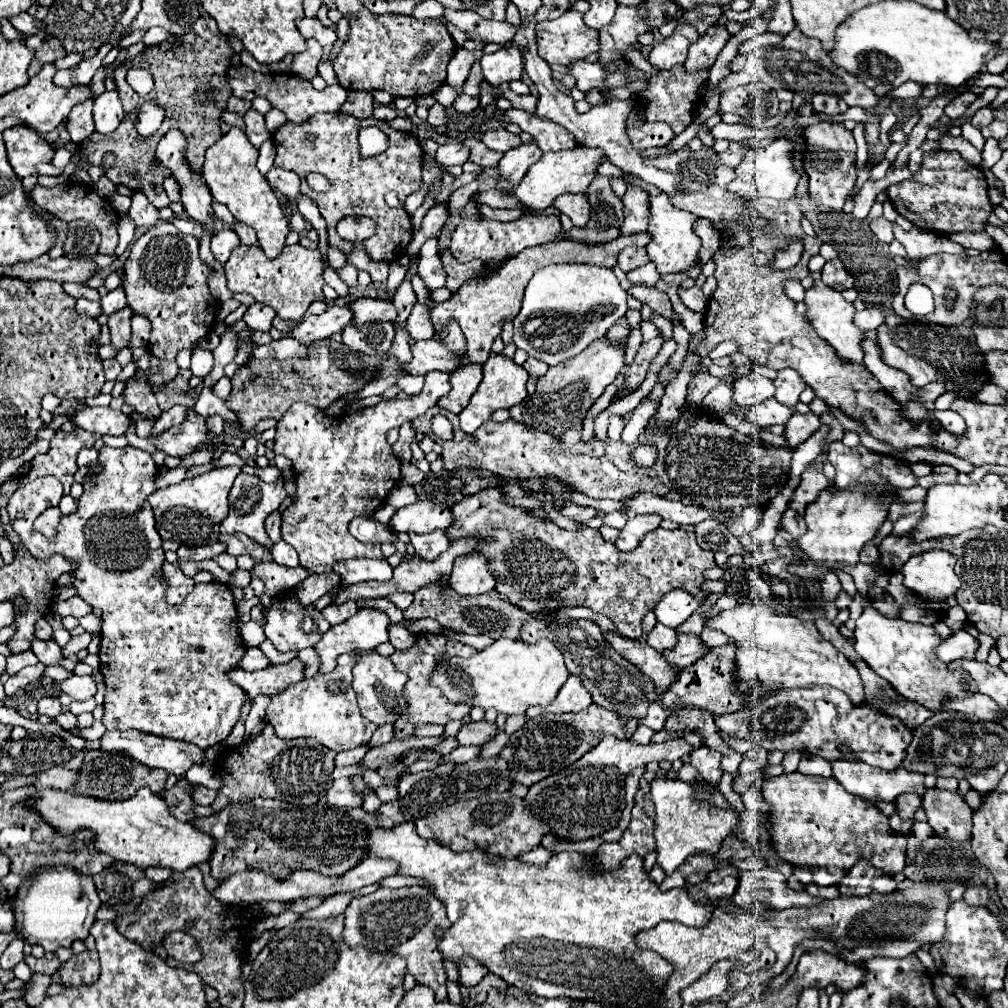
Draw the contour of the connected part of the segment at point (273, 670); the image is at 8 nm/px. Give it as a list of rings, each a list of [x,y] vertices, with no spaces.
[[[292,659],[286,665],[270,665],[262,671],[234,669],[228,673],[228,677],[236,685],[240,685],[250,699],[254,699],[256,695],[276,695],[286,685],[304,679],[304,663],[300,659]]]

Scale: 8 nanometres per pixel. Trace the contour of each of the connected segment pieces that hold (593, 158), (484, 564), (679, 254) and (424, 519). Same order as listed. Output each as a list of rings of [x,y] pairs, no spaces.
[[[576,145],[574,149],[558,151],[558,153],[544,153],[542,159],[538,159],[536,165],[532,165],[528,169],[522,183],[518,187],[514,187],[514,195],[526,205],[528,211],[546,209],[562,193],[586,193],[592,179],[598,175],[598,165],[604,159],[606,159],[604,151],[590,149],[584,145]]]
[[[474,553],[456,559],[448,583],[458,595],[480,595],[494,589],[496,577],[488,569],[488,557]]]
[[[660,193],[658,197],[650,197],[650,227],[648,233],[652,233],[652,241],[646,245],[646,253],[650,261],[656,265],[660,275],[670,273],[686,273],[690,279],[696,279],[700,275],[700,261],[698,261],[698,249],[700,239],[694,235],[692,227],[696,223],[696,215],[676,209],[670,203],[670,197]]]
[[[416,501],[396,511],[390,527],[394,531],[406,533],[432,533],[438,529],[448,529],[452,525],[452,511],[446,505],[436,505],[432,501]]]

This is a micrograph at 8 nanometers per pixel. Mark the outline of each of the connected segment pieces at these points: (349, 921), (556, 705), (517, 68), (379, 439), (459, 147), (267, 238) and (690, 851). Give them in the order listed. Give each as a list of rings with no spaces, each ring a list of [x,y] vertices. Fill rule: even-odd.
[[[380,887],[372,895],[354,897],[344,915],[346,919],[342,935],[350,947],[362,945],[380,953],[390,951],[402,955],[408,963],[408,973],[414,975],[416,983],[434,989],[436,999],[446,999],[446,971],[442,965],[444,957],[438,951],[434,929],[448,929],[448,917],[440,899],[436,899],[426,887]]]
[[[574,675],[568,677],[568,681],[564,683],[564,687],[560,689],[560,693],[556,695],[556,699],[546,705],[546,707],[530,707],[526,711],[526,717],[538,717],[542,713],[568,713],[568,711],[582,711],[588,709],[592,705],[592,697],[586,691],[586,687],[582,685],[582,681]]]
[[[516,45],[502,47],[496,53],[486,53],[480,61],[482,65],[482,75],[488,83],[492,85],[502,85],[504,81],[514,81],[522,77],[524,71],[524,61],[522,53],[518,51]]]
[[[432,371],[426,375],[424,389],[418,395],[408,397],[404,401],[402,399],[390,399],[390,401],[378,403],[374,407],[362,407],[358,411],[344,413],[340,417],[328,417],[322,413],[322,409],[300,401],[300,403],[294,403],[284,413],[284,417],[276,425],[274,453],[284,455],[292,461],[296,487],[298,487],[298,491],[296,491],[298,499],[282,515],[282,539],[298,551],[302,567],[306,567],[312,573],[328,573],[328,571],[332,571],[332,565],[336,561],[354,559],[354,557],[384,559],[380,545],[358,541],[348,531],[348,525],[354,517],[374,515],[376,509],[386,501],[390,491],[400,483],[400,461],[396,459],[392,447],[388,445],[386,433],[392,427],[400,427],[404,421],[414,421],[416,417],[426,413],[448,391],[450,391],[450,373]]]
[[[446,143],[436,151],[436,159],[440,165],[462,165],[468,161],[468,149],[462,143]]]
[[[232,127],[230,133],[222,135],[212,147],[208,147],[208,155],[202,167],[202,177],[208,183],[208,189],[216,201],[224,203],[238,221],[254,227],[254,231],[258,233],[258,245],[262,245],[264,253],[274,259],[282,253],[286,245],[286,235],[290,233],[290,221],[284,215],[280,201],[272,191],[272,187],[268,185],[266,177],[256,169],[256,153],[258,149],[252,147],[244,131]]]
[[[656,779],[652,783],[652,801],[656,805],[656,839],[658,839],[658,865],[670,875],[690,855],[710,853],[716,855],[722,841],[734,831],[740,815],[734,809],[720,809],[710,801],[694,797],[696,783],[684,783],[680,779]]]

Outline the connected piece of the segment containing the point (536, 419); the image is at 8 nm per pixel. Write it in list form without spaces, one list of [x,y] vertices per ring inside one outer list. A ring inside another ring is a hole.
[[[602,337],[596,343],[590,343],[580,355],[566,359],[556,367],[550,367],[548,373],[536,381],[534,395],[526,397],[520,405],[510,407],[512,419],[552,435],[562,435],[574,425],[580,425],[592,403],[622,371],[626,361],[624,353],[626,353],[626,341],[610,343],[606,337]]]

